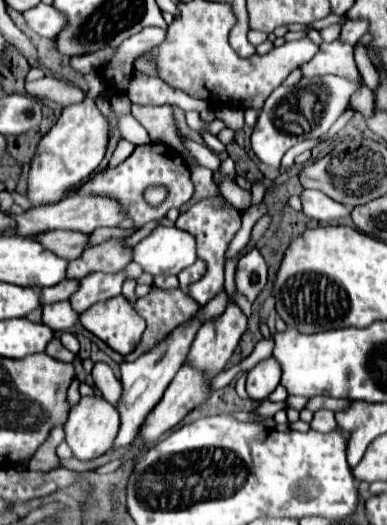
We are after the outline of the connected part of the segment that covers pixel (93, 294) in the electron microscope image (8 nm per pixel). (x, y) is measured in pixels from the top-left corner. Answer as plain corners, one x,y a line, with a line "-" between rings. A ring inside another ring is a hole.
131,262
125,270
117,272
117,274
103,274
103,272
93,272
87,274
81,282
83,286
79,286
79,294
73,294
69,298
71,306
75,306
75,310
85,312
87,308
91,308
97,302
105,302
109,298
115,298
121,294
121,286
125,280
137,280
141,276
141,270
135,266
135,262

